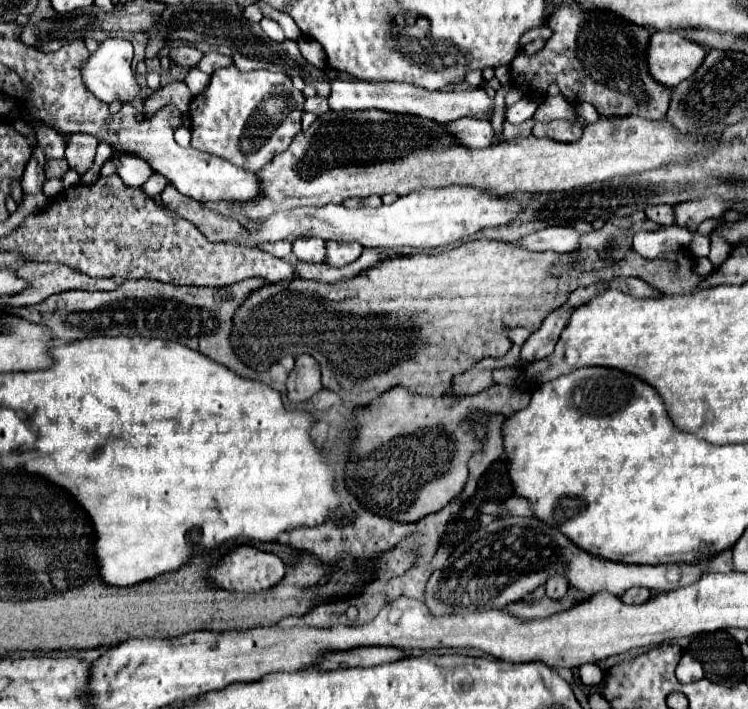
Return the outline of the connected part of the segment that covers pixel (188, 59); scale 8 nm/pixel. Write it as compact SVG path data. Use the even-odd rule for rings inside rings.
M180 47L180 49L172 49L172 53L170 53L170 59L180 67L184 67L184 65L196 67L202 57L204 57L204 53L198 51L196 47Z

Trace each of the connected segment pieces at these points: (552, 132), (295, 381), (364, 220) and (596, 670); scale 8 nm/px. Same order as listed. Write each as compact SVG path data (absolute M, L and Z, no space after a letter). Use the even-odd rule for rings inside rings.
M550 121L550 123L534 123L532 135L536 137L550 137L556 141L576 141L582 133L580 123L570 123L570 121Z
M306 353L298 355L286 385L288 385L290 401L308 401L316 391L322 389L318 361Z
M448 187L448 189L424 189L398 197L392 205L380 207L358 207L346 209L344 205L324 205L324 207L294 207L288 211L278 211L264 221L258 221L256 229L248 229L248 235L238 239L238 245L260 245L276 241L294 241L298 237L320 237L324 241L346 241L360 243L362 247L442 247L464 237L474 235L486 227L506 225L514 215L522 211L522 205L492 197L472 187Z
M582 665L580 667L580 679L584 685L600 685L604 675L602 675L602 669L598 665Z

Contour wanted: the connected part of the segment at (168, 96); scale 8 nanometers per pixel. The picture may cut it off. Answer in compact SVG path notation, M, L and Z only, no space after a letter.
M170 83L166 87L160 87L154 91L154 95L144 99L144 115L152 117L156 115L156 111L160 111L162 107L176 107L180 113L188 113L190 101L192 101L192 93L186 87L186 83Z

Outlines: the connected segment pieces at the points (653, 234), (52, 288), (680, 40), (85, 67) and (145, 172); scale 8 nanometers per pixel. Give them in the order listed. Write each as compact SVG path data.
M672 225L660 231L640 231L634 237L634 251L646 259L654 259L662 253L686 249L692 241L692 233L684 227Z
M24 263L18 267L18 275L30 281L30 287L22 293L8 299L8 305L34 305L46 301L50 295L84 289L84 291L100 291L96 279L82 275L60 263Z
M656 31L648 47L648 63L656 81L676 87L688 79L706 59L706 49L682 37L678 31Z
M106 39L98 45L98 49L94 53L90 53L90 57L82 63L80 73L84 79L84 85L88 87L88 91L92 91L100 101L112 103L112 101L130 101L136 93L138 93L138 83L134 79L134 73L130 69L132 63L132 43L124 41L124 39Z
M114 155L112 159L116 163L116 173L130 187L140 187L154 173L152 167L144 159L136 157L136 155L122 155L122 157Z

